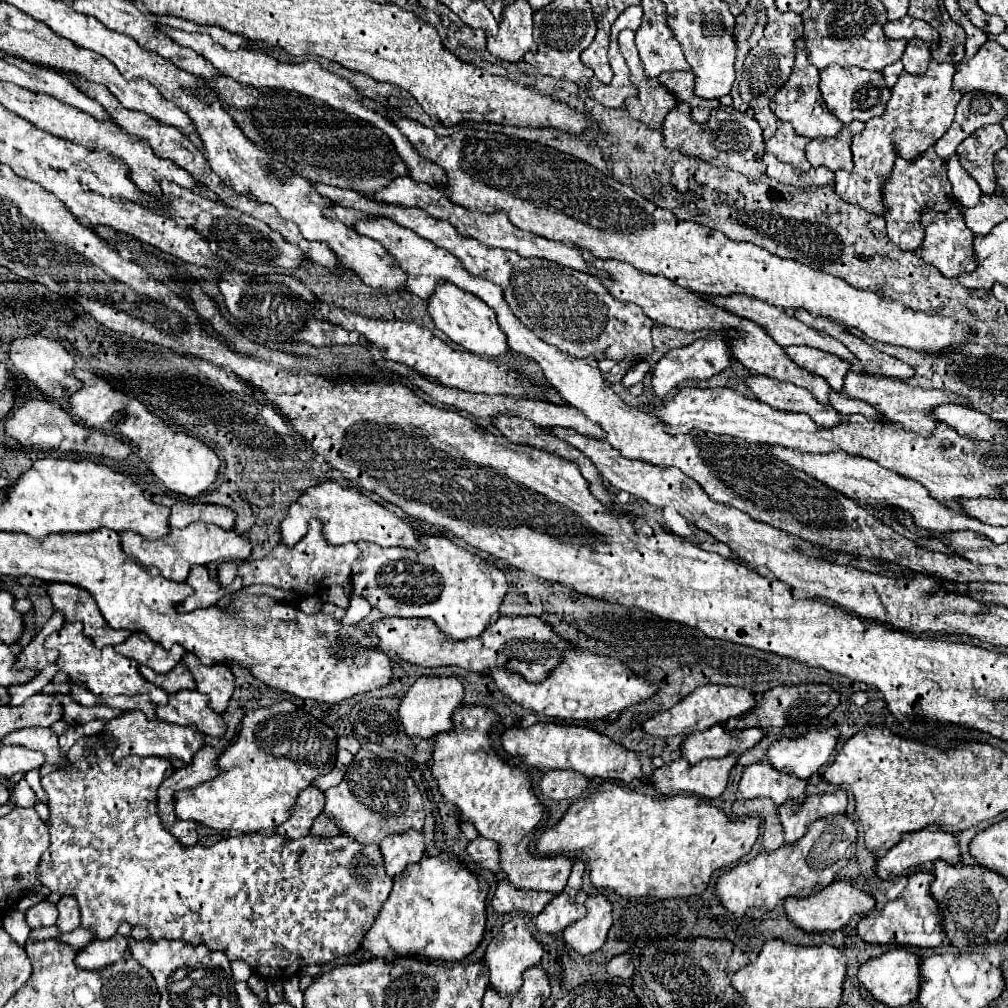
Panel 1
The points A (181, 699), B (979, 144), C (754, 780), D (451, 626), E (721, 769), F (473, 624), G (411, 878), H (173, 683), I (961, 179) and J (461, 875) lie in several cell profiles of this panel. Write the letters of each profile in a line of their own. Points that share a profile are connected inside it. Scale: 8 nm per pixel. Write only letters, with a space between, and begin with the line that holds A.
A
B
C
D F
E
G J
H
I

